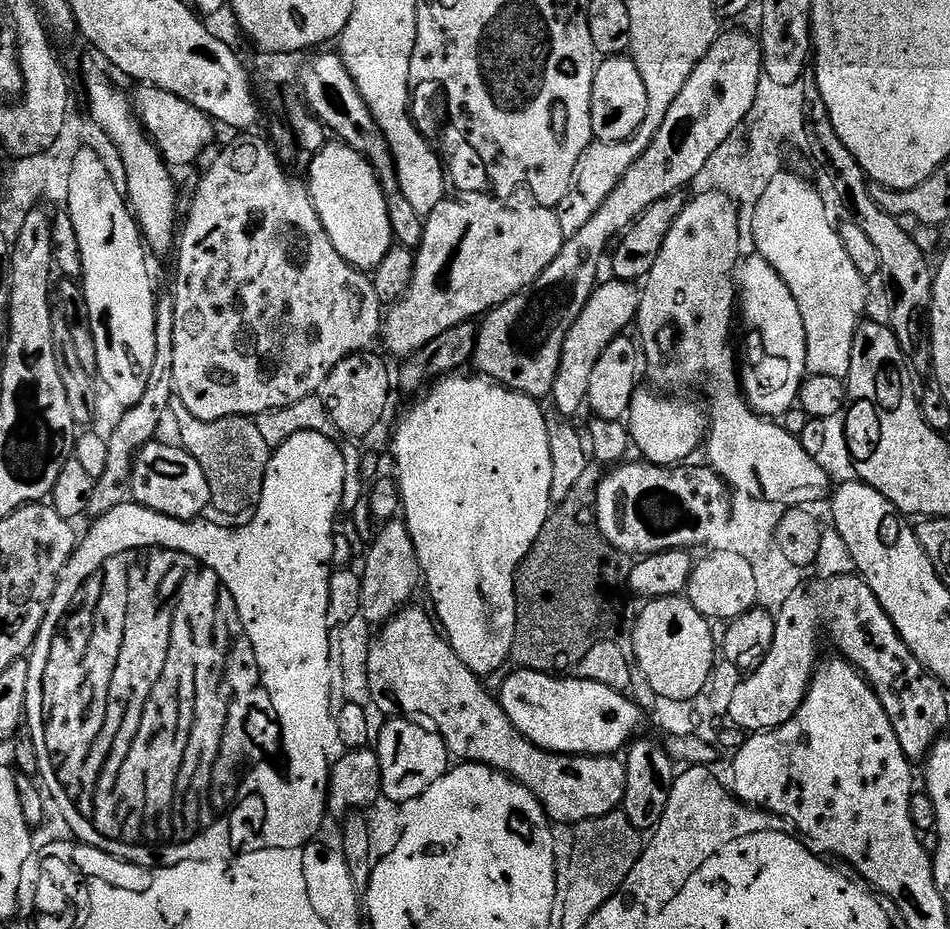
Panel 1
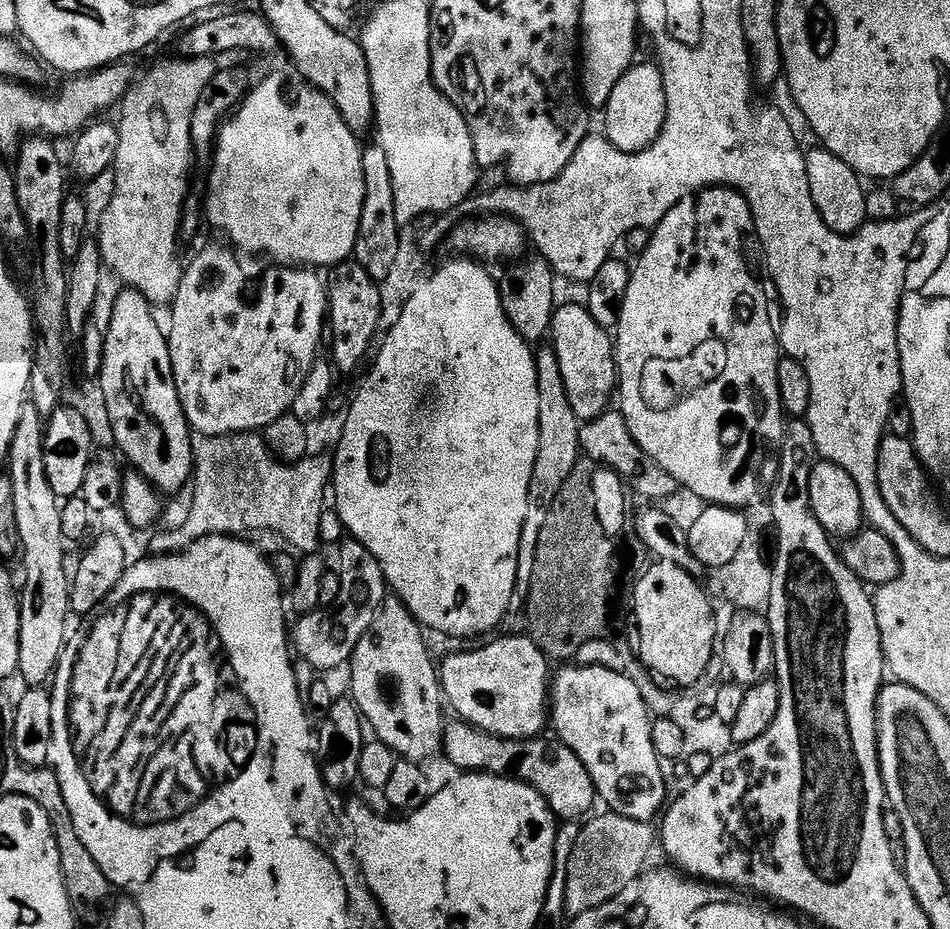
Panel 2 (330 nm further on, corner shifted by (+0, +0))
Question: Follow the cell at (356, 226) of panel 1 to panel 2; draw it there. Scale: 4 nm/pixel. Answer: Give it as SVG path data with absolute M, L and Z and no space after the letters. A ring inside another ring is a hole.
M276 72L268 76L260 85L253 87L247 93L238 107L219 125L216 134L214 151L211 153L212 169L208 172L208 189L204 192L204 208L202 216L206 224L216 232L224 232L229 245L237 253L249 252L252 256L269 256L269 261L280 266L311 266L313 269L327 269L345 263L355 253L358 238L358 222L362 218L362 206L366 186L364 185L364 153L359 144L357 133L343 120L342 114L334 106L334 102L326 94L322 94L307 82L299 79L291 80L288 76Z

